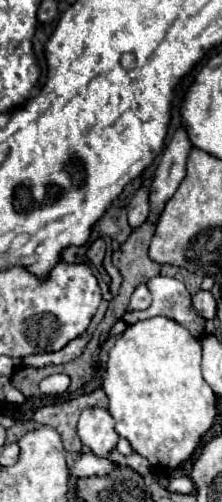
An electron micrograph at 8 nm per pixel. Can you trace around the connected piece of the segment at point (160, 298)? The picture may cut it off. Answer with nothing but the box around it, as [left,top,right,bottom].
[121,275,205,339]

